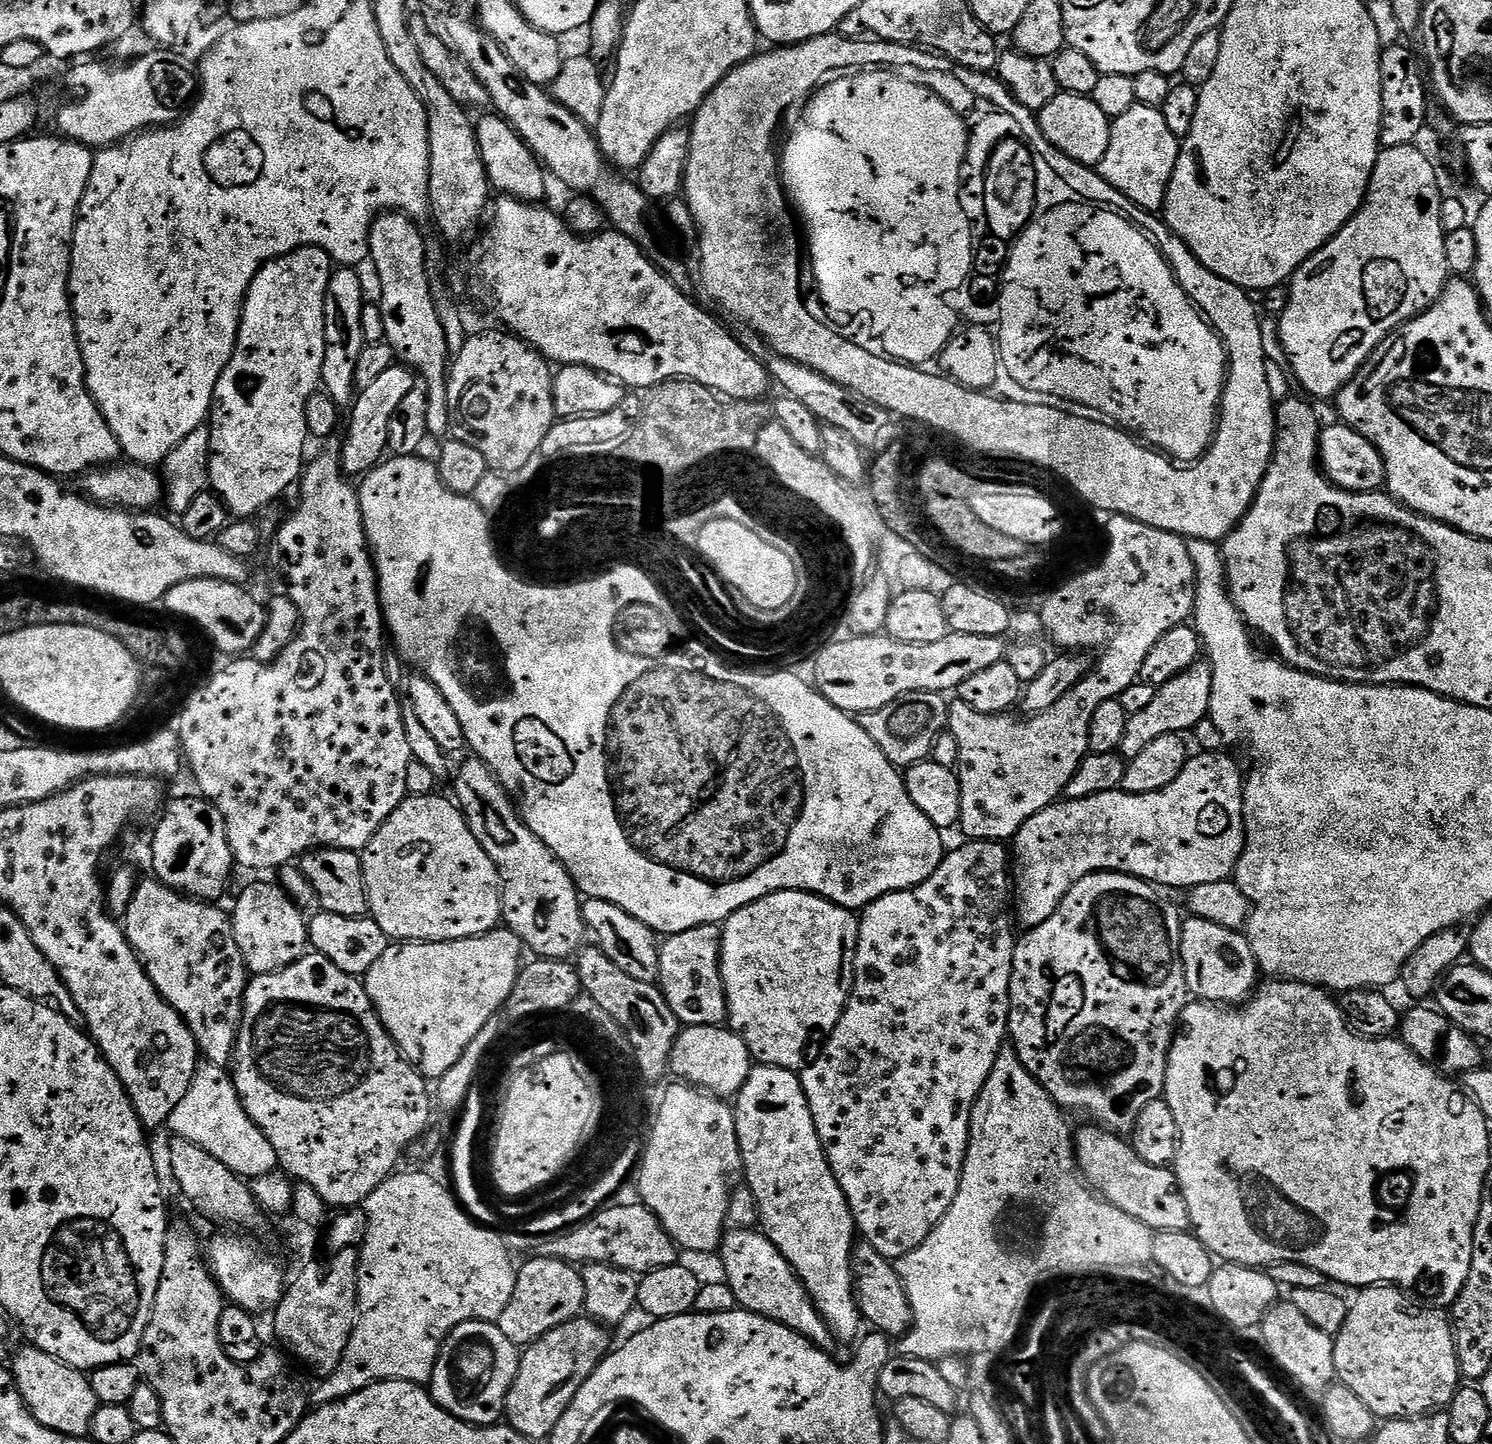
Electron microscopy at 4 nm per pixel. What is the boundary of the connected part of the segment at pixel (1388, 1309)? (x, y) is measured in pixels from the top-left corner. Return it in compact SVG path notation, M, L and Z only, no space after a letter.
M1373 1286L1363 1289L1360 1296L1355 1301L1351 1301L1348 1313L1346 1314L1346 1326L1334 1337L1334 1366L1336 1367L1336 1380L1345 1384L1354 1394L1358 1394L1360 1401L1366 1405L1366 1410L1370 1410L1381 1421L1386 1420L1411 1420L1414 1416L1427 1416L1435 1413L1437 1410L1447 1409L1448 1404L1454 1398L1454 1394L1462 1387L1462 1377L1460 1374L1460 1362L1458 1360L1458 1350L1456 1349L1456 1334L1453 1321L1450 1319L1447 1311L1439 1308L1429 1308L1419 1306L1420 1308L1404 1308L1400 1301L1401 1293L1392 1286Z

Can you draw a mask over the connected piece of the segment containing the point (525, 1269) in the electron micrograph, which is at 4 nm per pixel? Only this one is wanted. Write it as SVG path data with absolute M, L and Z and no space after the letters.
M536 1254L523 1263L516 1273L514 1294L510 1294L510 1302L506 1302L506 1310L502 1310L498 1321L502 1334L517 1346L533 1344L538 1338L550 1334L550 1330L577 1319L584 1312L582 1278L567 1260Z

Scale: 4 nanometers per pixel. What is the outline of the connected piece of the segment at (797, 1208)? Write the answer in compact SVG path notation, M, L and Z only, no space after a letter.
M756 1064L742 1090L734 1098L734 1111L740 1153L744 1159L742 1176L748 1179L745 1180L746 1186L754 1194L760 1215L759 1227L768 1240L774 1242L782 1258L786 1258L788 1265L796 1271L797 1278L808 1291L808 1297L820 1311L820 1317L831 1328L833 1337L837 1341L855 1341L861 1335L862 1325L852 1275L852 1250L858 1240L856 1219L852 1217L846 1194L842 1194L840 1184L834 1178L822 1150L822 1142L818 1138L818 1130L814 1126L799 1075L778 1066Z

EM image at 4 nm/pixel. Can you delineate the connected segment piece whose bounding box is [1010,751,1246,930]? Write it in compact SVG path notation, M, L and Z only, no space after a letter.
M1204 751L1200 757L1193 760L1188 759L1182 774L1178 774L1178 778L1174 778L1174 782L1170 782L1170 786L1166 786L1162 790L1154 790L1150 794L1134 794L1117 790L1106 794L1094 794L1090 798L1082 798L1081 800L1064 798L1046 810L1034 814L1034 818L1030 818L1016 831L1010 844L1010 875L1014 881L1014 916L1019 927L1021 924L1021 929L1027 930L1042 926L1042 922L1046 922L1046 918L1050 918L1050 914L1054 914L1054 910L1058 910L1062 898L1066 898L1066 894L1070 894L1072 887L1082 878L1093 876L1096 872L1124 872L1127 876L1137 876L1139 880L1146 880L1149 884L1159 886L1161 889L1184 888L1183 890L1191 890L1206 882L1229 879L1235 873L1244 849L1244 782L1246 776L1243 771L1240 773L1239 766L1230 757L1224 755L1223 751Z

